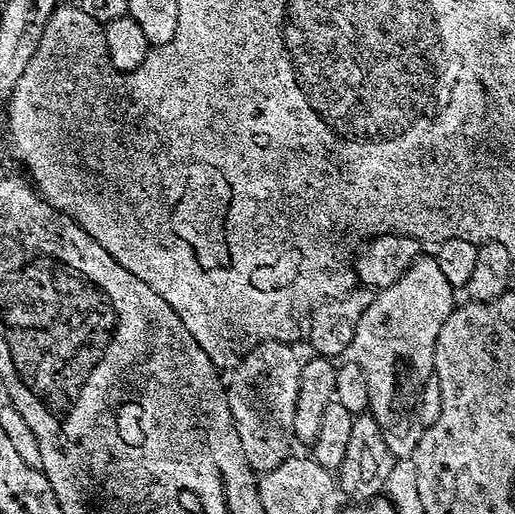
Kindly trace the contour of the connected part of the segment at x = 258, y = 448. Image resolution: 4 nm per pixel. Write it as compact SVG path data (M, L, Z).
M259 342L249 354L244 355L231 367L232 379L227 379L228 403L242 444L246 460L257 475L263 476L278 468L293 453L294 447L294 406L298 404L298 384L300 380L301 359L296 359L293 347L286 342Z

